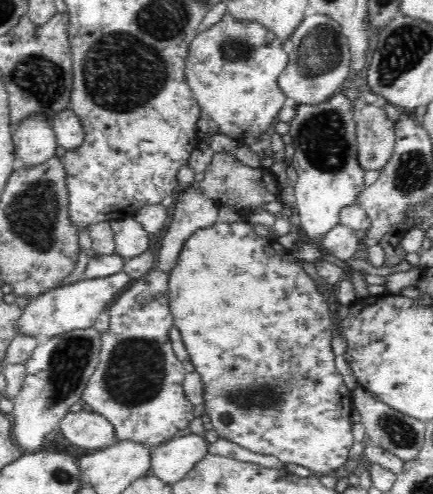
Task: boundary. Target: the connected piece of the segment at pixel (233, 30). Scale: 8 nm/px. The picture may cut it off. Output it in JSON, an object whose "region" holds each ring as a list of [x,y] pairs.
{"region":[[[227,11],[216,24],[200,30],[190,41],[183,60],[183,78],[200,106],[202,115],[213,120],[220,133],[241,140],[247,137],[260,139],[274,123],[286,100],[275,83],[275,76],[280,74],[288,62],[286,49],[284,42],[268,26],[260,22],[239,20]]]}

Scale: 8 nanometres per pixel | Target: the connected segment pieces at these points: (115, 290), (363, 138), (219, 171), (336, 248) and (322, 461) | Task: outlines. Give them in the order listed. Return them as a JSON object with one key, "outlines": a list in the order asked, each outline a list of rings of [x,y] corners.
{"outlines":[[[[122,268],[119,271],[114,271],[114,274],[56,286],[50,291],[39,294],[36,298],[30,299],[17,322],[18,333],[34,335],[40,341],[72,329],[92,327],[97,317],[106,311],[107,306],[131,281],[130,275]]],[[[362,105],[355,111],[357,163],[364,170],[382,170],[393,153],[394,125],[383,108]]],[[[232,152],[212,154],[210,164],[204,170],[204,178],[198,186],[218,205],[233,208],[240,214],[255,210],[260,203],[280,200],[280,186],[262,166],[252,167],[240,162]]],[[[340,223],[330,227],[320,240],[321,246],[327,253],[343,261],[348,261],[354,256],[360,243],[360,234]]],[[[242,219],[239,222],[214,221],[210,226],[198,227],[192,232],[179,250],[174,266],[167,273],[167,309],[173,317],[173,326],[180,331],[181,340],[189,354],[189,361],[195,371],[202,377],[203,404],[210,416],[215,431],[224,439],[236,443],[244,449],[256,454],[270,454],[284,464],[294,464],[308,468],[313,473],[322,476],[332,474],[343,466],[348,459],[350,449],[354,444],[350,416],[352,411],[351,391],[347,390],[342,375],[334,364],[334,353],[331,347],[334,334],[334,321],[330,304],[324,294],[316,287],[316,282],[304,271],[302,263],[292,256],[290,250],[282,247],[273,238],[262,238],[254,232],[252,223]]]]}

